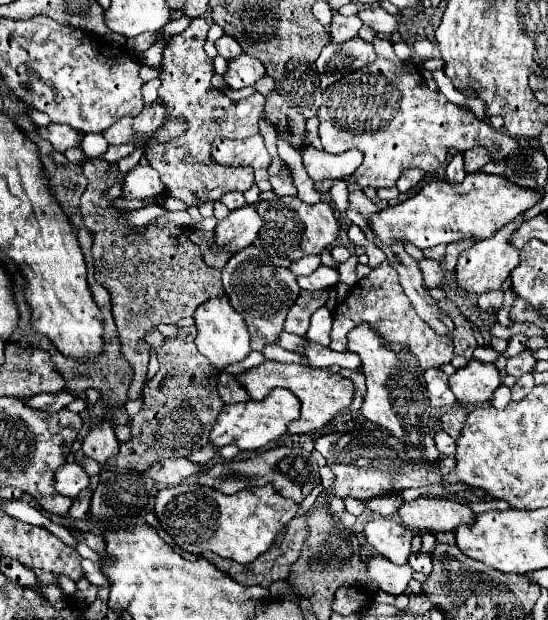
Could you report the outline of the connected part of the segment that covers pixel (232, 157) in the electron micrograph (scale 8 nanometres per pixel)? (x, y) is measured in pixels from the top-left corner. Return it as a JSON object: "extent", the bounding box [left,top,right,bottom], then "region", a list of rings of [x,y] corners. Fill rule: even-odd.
{"extent":[212,134,272,170],"region":[[[260,134],[244,140],[214,140],[212,158],[222,166],[252,166],[254,170],[268,168],[272,162]]]}

